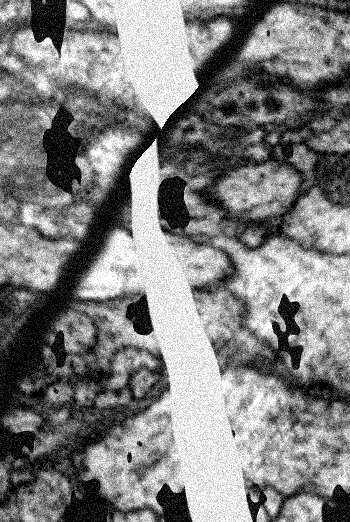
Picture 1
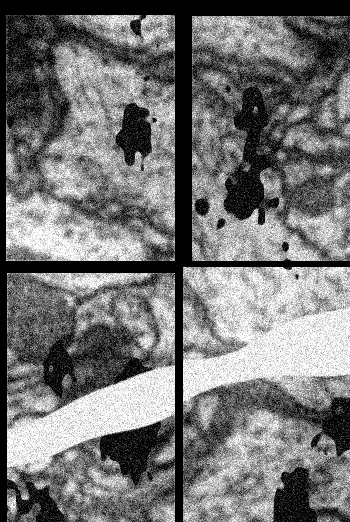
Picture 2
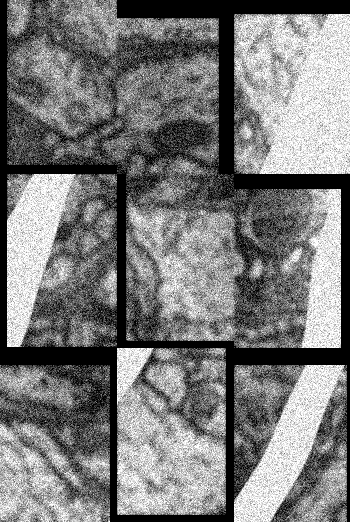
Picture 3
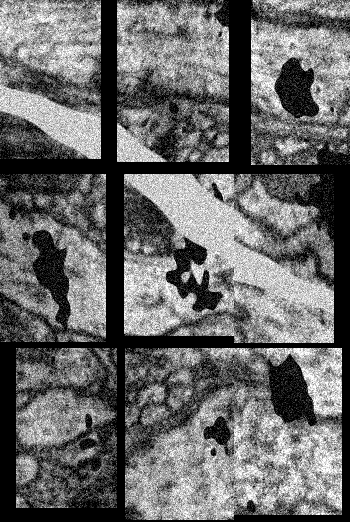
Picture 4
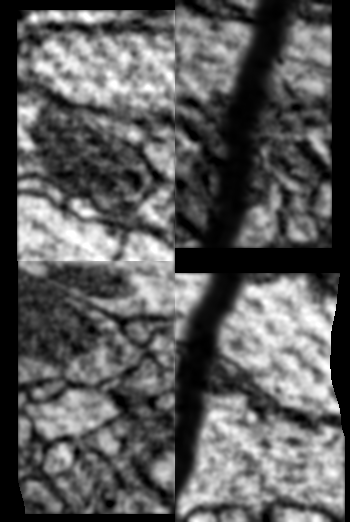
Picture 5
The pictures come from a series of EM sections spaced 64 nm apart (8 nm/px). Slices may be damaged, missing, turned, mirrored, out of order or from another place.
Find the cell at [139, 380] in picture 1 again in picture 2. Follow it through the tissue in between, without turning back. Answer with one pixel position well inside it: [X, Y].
[206, 408]

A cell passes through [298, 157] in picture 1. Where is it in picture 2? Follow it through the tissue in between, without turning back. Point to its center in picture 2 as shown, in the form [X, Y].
[297, 171]

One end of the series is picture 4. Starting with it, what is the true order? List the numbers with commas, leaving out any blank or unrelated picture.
4, 5, 1, 2, 3

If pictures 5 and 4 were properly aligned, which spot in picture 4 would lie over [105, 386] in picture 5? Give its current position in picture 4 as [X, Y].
[77, 395]

